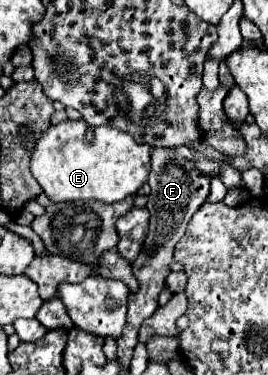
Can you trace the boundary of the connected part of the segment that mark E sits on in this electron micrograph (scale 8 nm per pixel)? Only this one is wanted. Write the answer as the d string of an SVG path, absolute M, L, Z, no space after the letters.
M66 119L50 125L48 131L36 139L30 171L52 203L88 199L116 203L128 195L136 195L148 181L150 145L140 145L126 131L114 127L90 127L84 119Z

